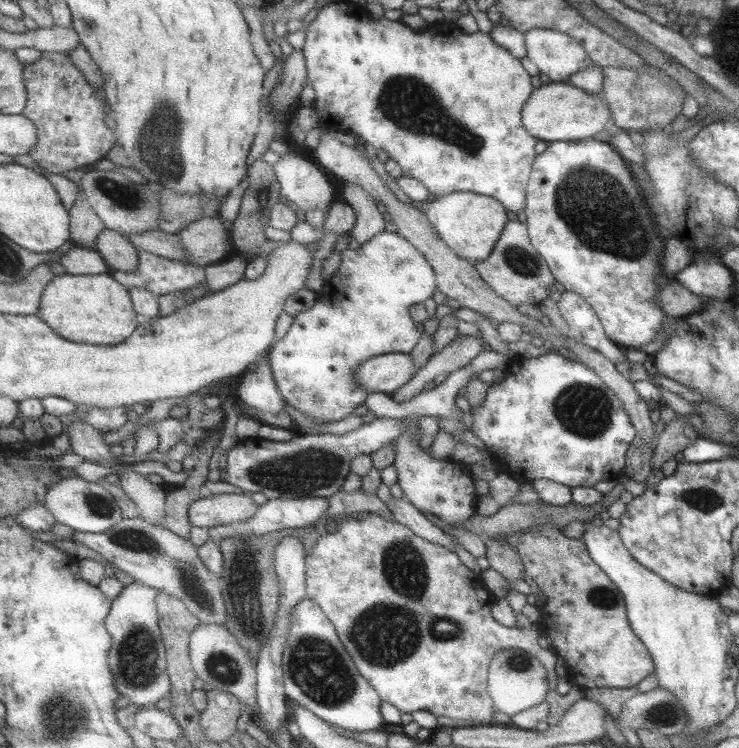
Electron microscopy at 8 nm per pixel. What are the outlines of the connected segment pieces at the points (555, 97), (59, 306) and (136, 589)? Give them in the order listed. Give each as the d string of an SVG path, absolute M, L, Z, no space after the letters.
M551 81L533 89L531 96L527 98L525 104L521 107L520 117L524 129L537 141L545 141L547 144L559 140L579 141L587 138L593 139L594 134L604 130L605 124L611 123L609 109L603 100L602 93L587 94L584 90L566 84L563 81Z
M64 273L62 276L56 276L45 289L40 312L42 319L63 338L94 345L118 345L120 342L127 341L143 320L136 311L130 290L121 282L117 282L112 273L85 276Z
M135 580L113 600L105 622L113 638L109 666L115 674L117 692L129 699L132 706L154 707L162 698L169 699L173 690L172 678L168 674L168 648L160 626L159 596L159 589Z

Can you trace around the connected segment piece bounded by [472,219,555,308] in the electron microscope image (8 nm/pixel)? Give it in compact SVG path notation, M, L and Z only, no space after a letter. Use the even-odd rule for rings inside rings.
M517 219L507 220L490 255L483 260L475 261L472 265L490 290L518 308L524 304L541 302L549 295L549 287L555 283L547 263L531 244L526 227Z

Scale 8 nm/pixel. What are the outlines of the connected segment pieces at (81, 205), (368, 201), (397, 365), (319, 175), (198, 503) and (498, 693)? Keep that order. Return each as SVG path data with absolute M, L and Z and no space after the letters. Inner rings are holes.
M81 190L74 208L70 211L72 240L75 246L95 248L100 232L107 226L87 199L85 191Z
M342 180L341 196L345 202L351 204L357 214L357 224L354 235L358 243L365 242L377 232L384 230L385 220L376 208L376 200L373 199L363 188L359 188L353 182Z
M387 353L361 361L356 370L357 382L368 393L392 393L414 374L409 353Z
M295 150L274 163L282 196L295 203L303 212L319 209L325 215L335 200L335 187L327 172L316 161L301 158Z
M204 494L191 505L189 514L193 526L213 528L237 521L251 520L260 511L260 505L250 494Z
M504 649L497 651L487 667L486 692L498 712L513 716L517 712L529 709L545 701L545 695L553 684L547 679L547 673L537 658L529 655L525 650Z

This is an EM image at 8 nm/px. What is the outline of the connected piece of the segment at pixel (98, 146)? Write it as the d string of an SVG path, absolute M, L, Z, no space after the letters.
M44 52L44 57L33 64L26 65L25 82L28 87L28 105L24 115L30 118L39 131L39 143L29 153L38 165L54 174L79 170L81 166L91 166L107 158L107 154L117 145L116 133L107 126L105 118L109 113L105 98L99 98L95 87L79 70L67 53Z

